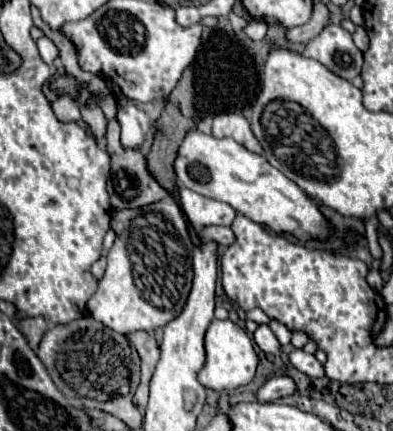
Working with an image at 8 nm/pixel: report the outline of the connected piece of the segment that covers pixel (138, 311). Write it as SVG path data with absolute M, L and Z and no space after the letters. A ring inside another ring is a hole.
M169 199L169 201L151 203L147 207L139 207L139 209L115 211L111 215L111 229L115 231L117 239L107 255L105 275L99 281L95 295L87 301L87 309L91 317L95 317L103 325L123 335L131 331L139 331L139 329L155 331L157 327L165 327L171 319L175 319L181 313L191 289L191 279L193 279L193 267L191 267L193 241L189 237L187 221L183 217L181 207L173 199Z

